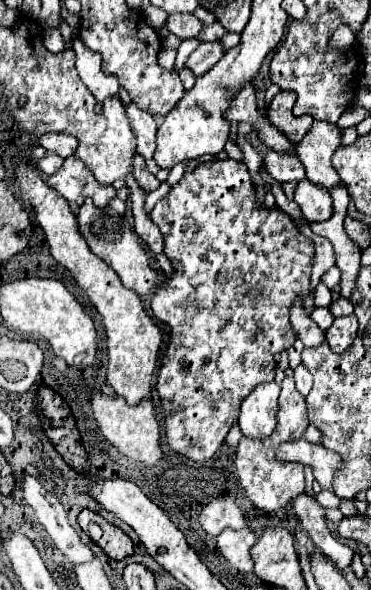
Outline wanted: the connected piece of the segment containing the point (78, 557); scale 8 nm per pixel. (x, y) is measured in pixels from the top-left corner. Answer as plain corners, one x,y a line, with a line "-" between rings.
35,477
23,479
23,493
25,501
35,509
37,521
49,533
55,547
71,559
71,563
79,565
95,559
95,553
79,539
75,529
69,525
65,509
53,493
49,493

